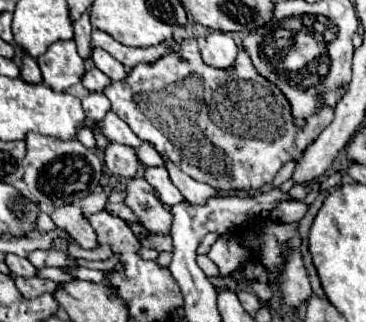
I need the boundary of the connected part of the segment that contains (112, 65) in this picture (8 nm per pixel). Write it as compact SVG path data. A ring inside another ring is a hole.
M93 50L91 58L93 58L95 66L97 66L103 74L107 74L113 82L115 82L115 80L123 80L123 78L127 76L123 64L117 62L115 58L111 58L111 54L107 54L105 50Z

